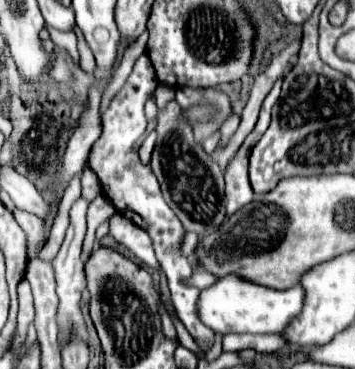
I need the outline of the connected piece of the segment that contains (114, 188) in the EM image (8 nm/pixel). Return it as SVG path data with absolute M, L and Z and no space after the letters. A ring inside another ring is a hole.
M141 55L135 61L135 67L133 67L129 79L125 81L121 91L113 97L107 111L103 113L103 135L91 149L89 167L97 173L101 187L103 187L103 193L107 199L111 199L115 209L119 209L121 215L125 215L127 219L131 219L135 225L143 227L149 233L153 247L155 247L157 261L161 263L161 267L169 279L169 289L171 289L175 311L177 311L179 319L183 321L183 325L187 327L187 331L191 333L191 337L195 339L195 343L201 347L201 351L207 353L213 345L213 331L207 325L203 325L197 315L197 299L199 299L201 291L185 285L185 281L193 273L191 263L181 253L185 229L179 223L177 215L165 203L161 189L159 189L159 181L155 179L155 175L151 171L151 165L143 165L139 159L139 153L135 151L135 141L139 141L139 137L143 137L143 133L147 131L147 117L145 117L143 107L145 107L145 101L149 99L149 93L155 91L155 87L157 87L155 69L151 67L149 57Z

